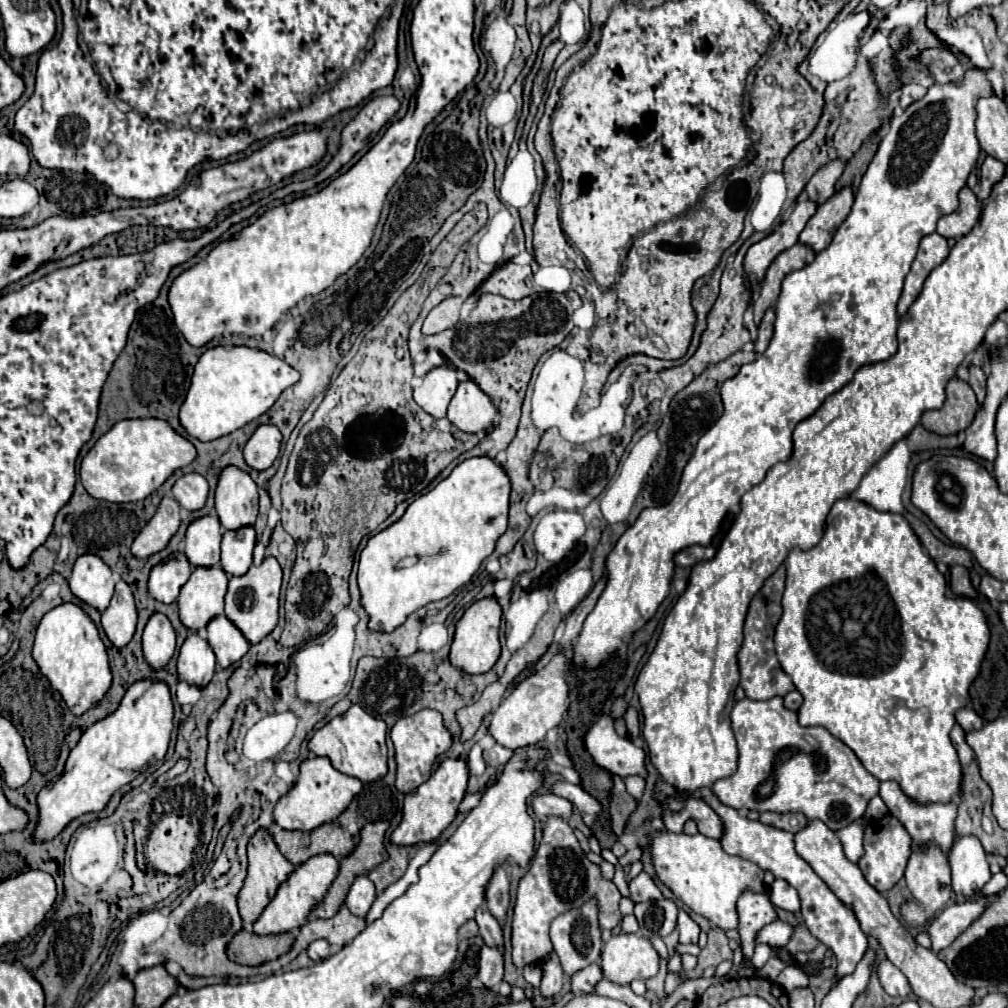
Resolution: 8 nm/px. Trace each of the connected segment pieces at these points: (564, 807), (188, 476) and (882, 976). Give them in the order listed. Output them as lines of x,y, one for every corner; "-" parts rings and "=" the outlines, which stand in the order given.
551,793
535,795
531,799
531,807
533,807
537,817
547,817
547,815
557,815
557,817
563,817
563,819
571,817
571,803
563,797
551,795
=
185,473
173,485
173,497
181,503
181,507
195,511
205,505
209,487
207,479
199,473
=
885,959
885,961
881,961
877,965
877,975
879,975
879,981
881,981
883,989
889,995
893,995
893,997
897,997
897,995
899,997
907,997
911,993
907,977
889,959

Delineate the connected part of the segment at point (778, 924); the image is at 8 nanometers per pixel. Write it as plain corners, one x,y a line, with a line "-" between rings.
777,917
773,923
769,923
761,929
757,943
765,943
765,945
771,945
771,947
785,947
791,941
793,931
795,931
793,925
789,925
781,917

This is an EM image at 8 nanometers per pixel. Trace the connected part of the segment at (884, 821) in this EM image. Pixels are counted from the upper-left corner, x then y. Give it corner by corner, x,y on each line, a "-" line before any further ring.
885,815
879,821
875,821
873,825
865,827
865,835
863,835
863,847
865,847
865,855
861,857
861,871
863,877
875,887
875,889
891,889
905,871
907,859
911,855
911,837
907,833
907,829
901,825
901,821
897,821
897,817
893,815

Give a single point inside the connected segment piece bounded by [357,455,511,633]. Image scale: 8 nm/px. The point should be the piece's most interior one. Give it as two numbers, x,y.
452,528

